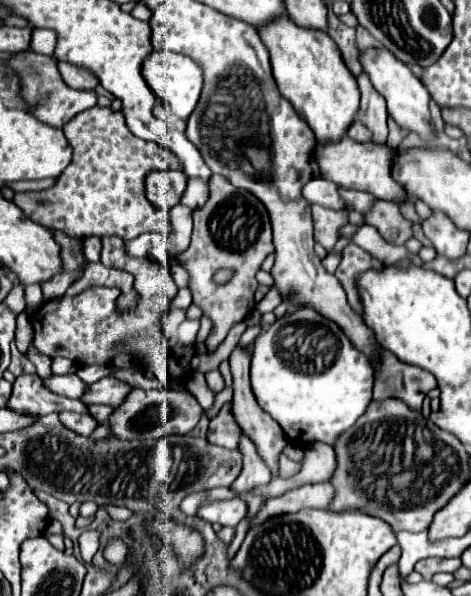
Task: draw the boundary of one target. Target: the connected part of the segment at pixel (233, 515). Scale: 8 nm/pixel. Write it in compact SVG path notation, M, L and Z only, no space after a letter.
M227 499L227 501L207 501L199 507L197 517L219 523L223 527L237 527L237 523L245 517L247 505L241 499Z

